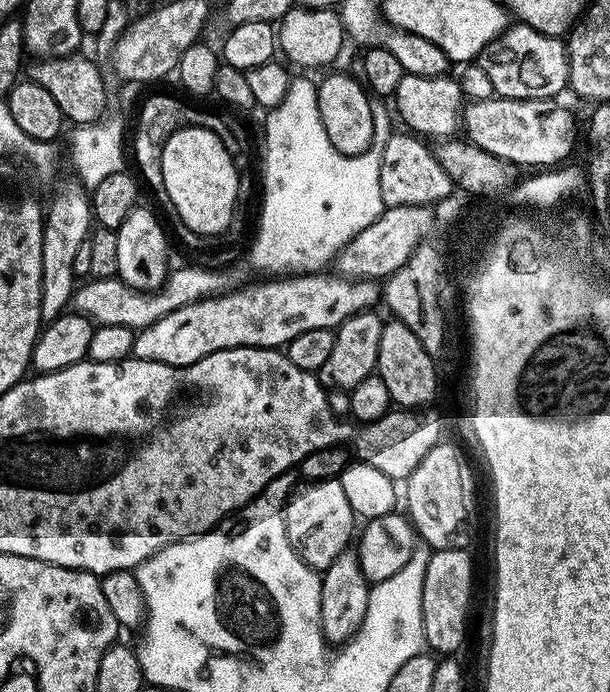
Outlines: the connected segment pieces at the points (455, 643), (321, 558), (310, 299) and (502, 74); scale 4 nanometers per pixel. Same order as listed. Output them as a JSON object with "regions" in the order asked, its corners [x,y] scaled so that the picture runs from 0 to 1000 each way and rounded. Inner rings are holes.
{"regions":[[[[718,792],[702,805],[698,835],[692,841],[692,905],[695,906],[695,929],[710,944],[748,945],[767,919],[767,877],[774,873],[774,803],[770,799],[767,792]]],[[[556,692],[507,694],[480,704],[466,731],[466,753],[475,789],[485,796],[489,806],[495,806],[502,818],[530,824],[539,821],[554,806],[554,801],[561,801],[561,795],[567,795],[579,785],[587,747],[577,738]]],[[[479,396],[470,402],[439,402],[434,410],[395,413],[384,422],[362,428],[346,428],[336,434],[318,436],[311,442],[298,442],[252,465],[244,474],[231,474],[223,480],[223,493],[216,501],[216,514],[225,520],[251,520],[277,526],[287,532],[303,532],[307,526],[338,517],[338,512],[351,512],[357,506],[379,503],[451,503],[464,504],[489,483],[502,483],[502,477],[523,474],[556,474],[567,460],[589,451],[615,447],[626,434],[626,416],[615,405],[570,405],[556,396]]],[[[834,33],[826,48],[787,77],[784,94],[815,140],[830,145],[902,145],[931,127],[931,72],[923,56],[897,52],[867,35]]]]}

